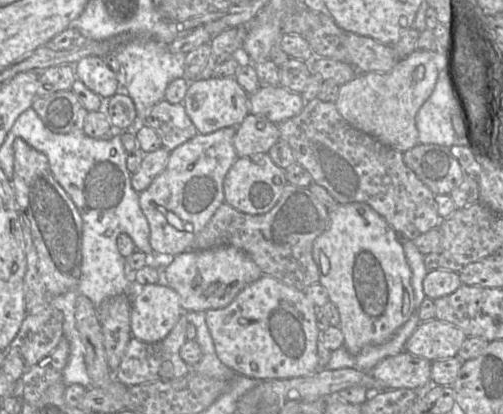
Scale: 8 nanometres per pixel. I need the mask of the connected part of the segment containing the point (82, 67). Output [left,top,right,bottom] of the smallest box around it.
[74,56,118,98]

